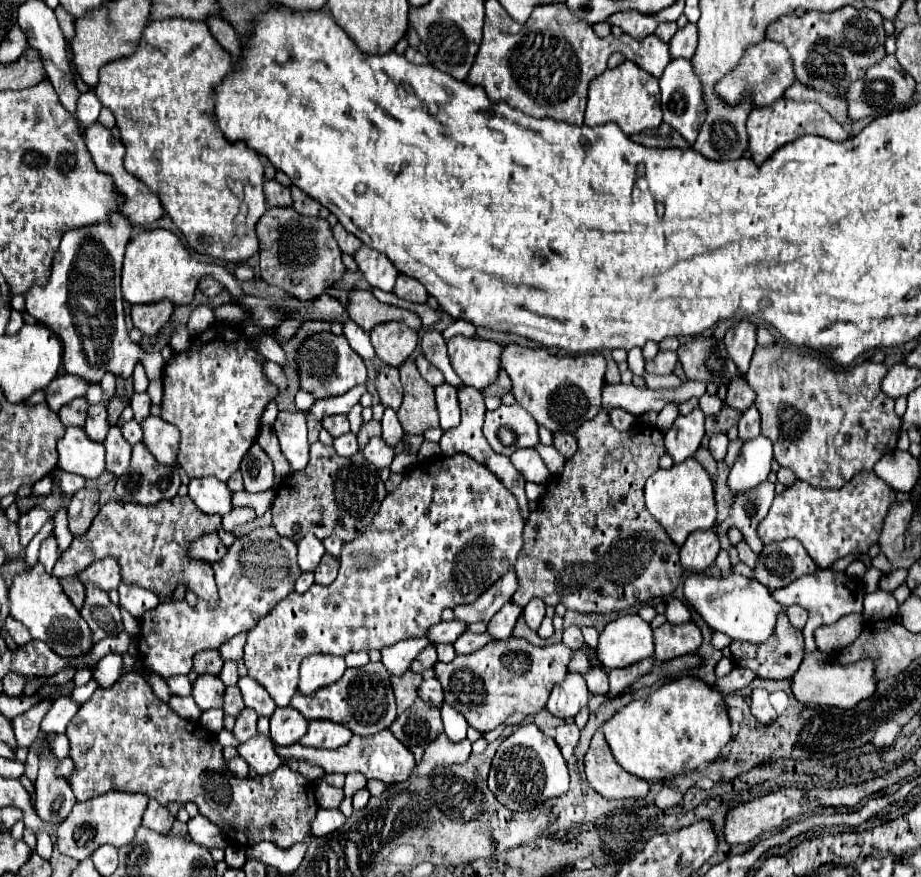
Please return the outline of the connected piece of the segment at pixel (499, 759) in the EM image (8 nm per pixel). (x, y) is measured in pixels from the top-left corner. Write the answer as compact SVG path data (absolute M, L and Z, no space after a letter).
M527 723L521 725L511 737L507 737L499 745L489 773L489 789L497 797L497 801L509 811L529 811L547 799L567 793L567 763L557 743L551 737L547 737L537 725Z

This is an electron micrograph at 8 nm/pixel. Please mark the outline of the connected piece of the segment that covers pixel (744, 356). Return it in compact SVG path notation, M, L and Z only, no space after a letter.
M739 321L727 331L723 343L729 359L737 365L737 369L741 373L747 373L749 361L755 351L755 327L749 321Z

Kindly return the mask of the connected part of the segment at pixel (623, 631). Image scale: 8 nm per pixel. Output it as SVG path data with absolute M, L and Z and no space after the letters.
M621 615L599 635L597 657L607 669L627 667L653 657L653 629L639 615Z

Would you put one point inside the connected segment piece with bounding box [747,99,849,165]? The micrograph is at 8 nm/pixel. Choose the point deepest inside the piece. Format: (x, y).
(771, 127)

